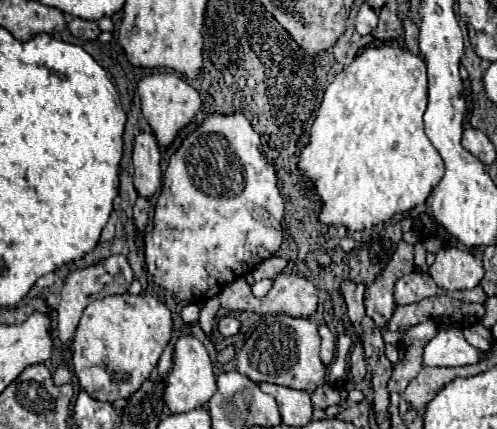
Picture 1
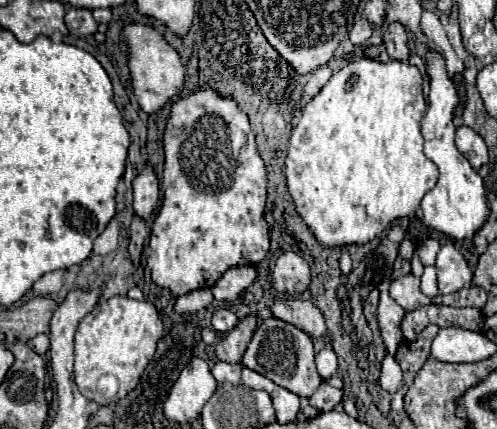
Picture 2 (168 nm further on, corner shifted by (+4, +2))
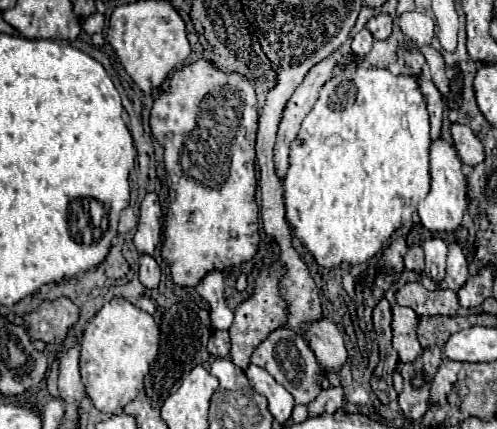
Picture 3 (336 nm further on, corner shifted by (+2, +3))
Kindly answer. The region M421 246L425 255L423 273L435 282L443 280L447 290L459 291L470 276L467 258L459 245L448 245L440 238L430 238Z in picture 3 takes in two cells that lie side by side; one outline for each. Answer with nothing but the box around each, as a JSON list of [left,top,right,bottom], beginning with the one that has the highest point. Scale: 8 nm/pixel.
[[422,238,448,282],[443,243,469,291]]

